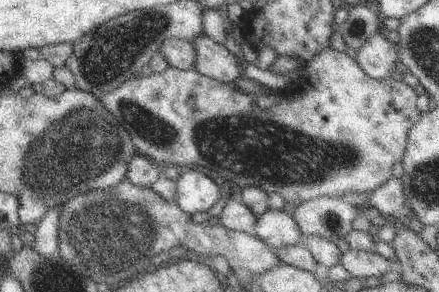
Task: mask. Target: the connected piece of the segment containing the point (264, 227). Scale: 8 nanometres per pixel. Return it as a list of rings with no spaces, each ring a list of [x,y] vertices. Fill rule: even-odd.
[[[268,208],[257,218],[252,233],[271,250],[299,244],[304,237],[289,208]]]

